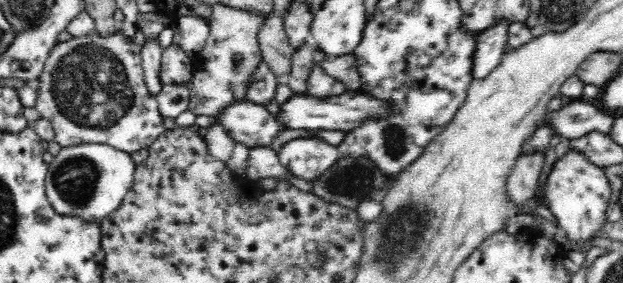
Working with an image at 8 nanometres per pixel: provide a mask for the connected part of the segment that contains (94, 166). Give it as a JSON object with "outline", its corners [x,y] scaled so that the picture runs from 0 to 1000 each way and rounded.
{"outline":[[[127,505],[100,519],[77,583],[74,686],[91,753],[164,781],[194,724],[215,640],[218,580],[210,544],[167,505]]]}

